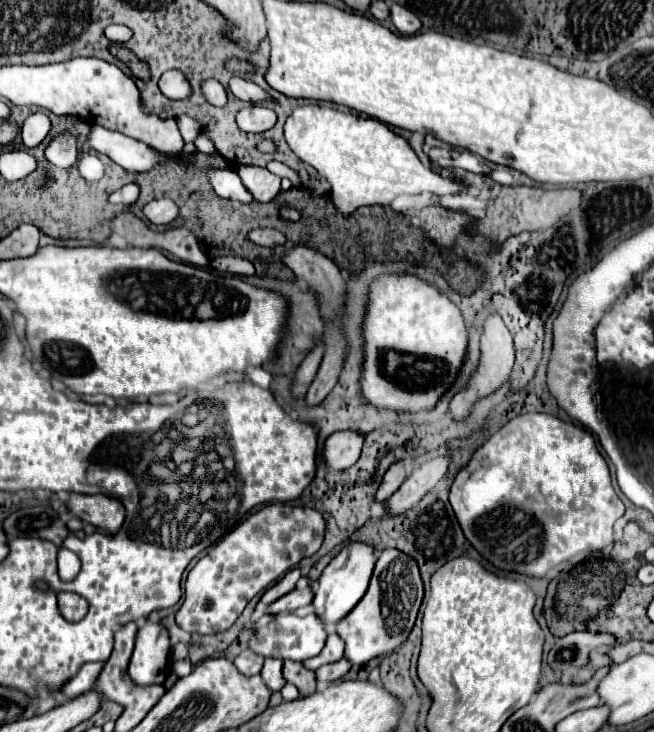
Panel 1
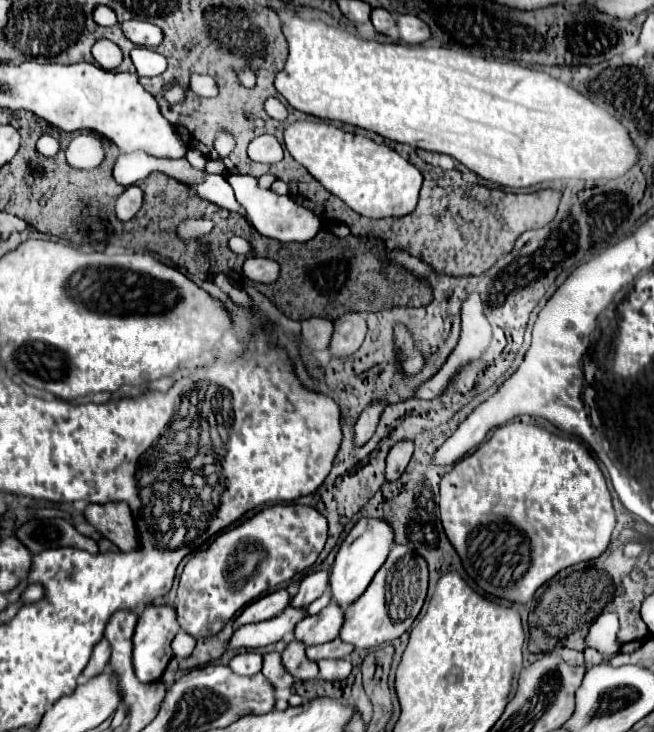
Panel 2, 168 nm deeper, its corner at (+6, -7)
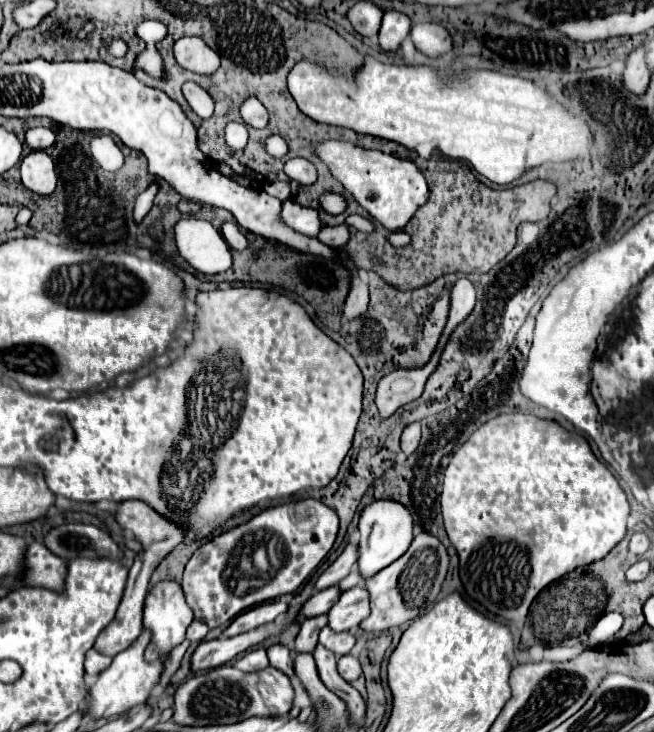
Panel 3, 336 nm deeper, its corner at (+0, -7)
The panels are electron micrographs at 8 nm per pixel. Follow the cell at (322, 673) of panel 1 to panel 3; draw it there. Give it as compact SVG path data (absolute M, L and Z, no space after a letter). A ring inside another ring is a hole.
M351 654L341 656L341 658L337 660L337 670L339 670L339 674L341 674L347 682L353 682L353 680L357 680L357 678L361 676L359 660L357 660L357 658L353 658Z

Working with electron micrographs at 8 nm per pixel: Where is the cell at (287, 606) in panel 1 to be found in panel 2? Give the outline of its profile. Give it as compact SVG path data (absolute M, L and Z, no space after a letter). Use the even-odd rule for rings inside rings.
M313 572L313 574L309 574L301 582L297 596L293 596L291 606L293 608L305 608L311 602L315 602L327 590L327 574L329 572Z

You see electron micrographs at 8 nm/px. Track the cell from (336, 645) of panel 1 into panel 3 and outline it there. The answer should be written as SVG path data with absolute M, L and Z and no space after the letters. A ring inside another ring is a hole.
M325 626L325 628L321 630L321 634L319 634L319 642L321 642L325 648L329 648L337 658L341 658L341 656L349 654L351 648L355 646L355 636L353 636L351 632L341 632L341 634L337 634L337 632L329 630L329 626Z

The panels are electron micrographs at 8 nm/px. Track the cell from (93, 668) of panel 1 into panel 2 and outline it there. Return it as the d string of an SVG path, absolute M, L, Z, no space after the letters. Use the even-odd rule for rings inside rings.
M103 638L95 650L93 650L93 656L89 660L89 664L85 666L83 670L83 676L89 680L89 678L95 678L97 674L103 674L107 664L109 664L109 654L111 654L111 648L109 648L109 642Z

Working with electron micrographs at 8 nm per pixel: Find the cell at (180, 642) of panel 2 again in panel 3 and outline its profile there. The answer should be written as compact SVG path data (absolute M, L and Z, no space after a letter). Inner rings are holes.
M191 622L189 624L189 630L187 630L187 638L191 640L191 642L201 642L203 638L205 638L205 634L209 632L209 628L205 626L205 622L201 624L201 622Z

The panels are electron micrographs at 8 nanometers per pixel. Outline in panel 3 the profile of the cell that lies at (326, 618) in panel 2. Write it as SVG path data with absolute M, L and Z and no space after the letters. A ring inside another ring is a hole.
M349 588L329 610L329 626L335 632L357 628L369 616L369 592L365 588Z

